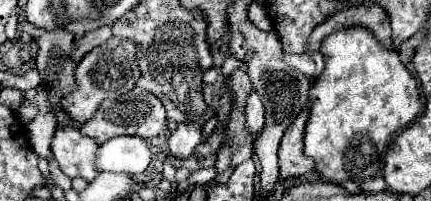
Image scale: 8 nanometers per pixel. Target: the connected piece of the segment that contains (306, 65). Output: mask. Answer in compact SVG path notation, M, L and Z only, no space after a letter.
M320 51L312 53L312 55L288 55L288 53L282 53L282 59L298 69L300 73L306 73L308 77L312 77L312 73L320 73L324 69L324 59L320 55Z

